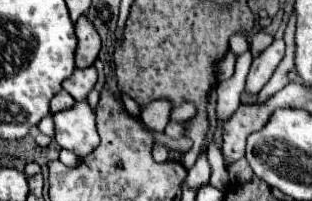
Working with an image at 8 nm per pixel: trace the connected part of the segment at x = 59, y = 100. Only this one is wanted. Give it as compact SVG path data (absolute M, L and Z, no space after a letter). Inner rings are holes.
M61 90L61 92L59 92L59 94L55 94L55 96L53 96L53 100L51 100L51 112L67 110L67 108L71 108L73 104L75 104L73 96L69 96L65 90Z

